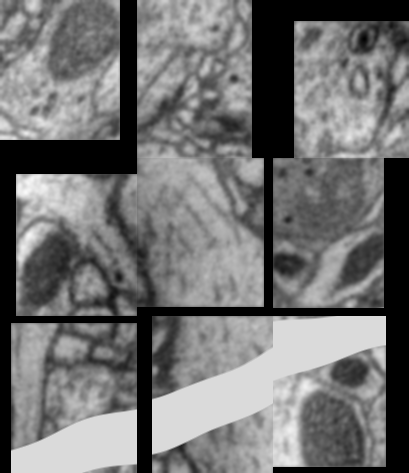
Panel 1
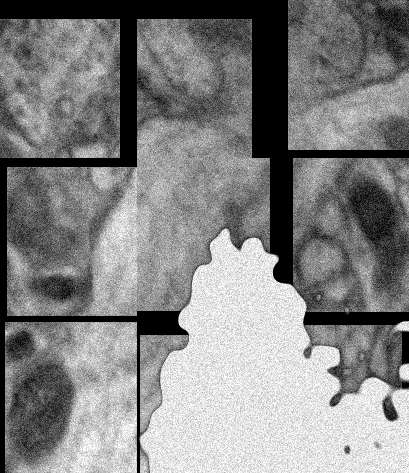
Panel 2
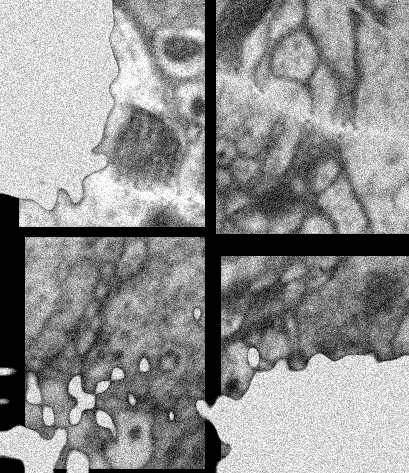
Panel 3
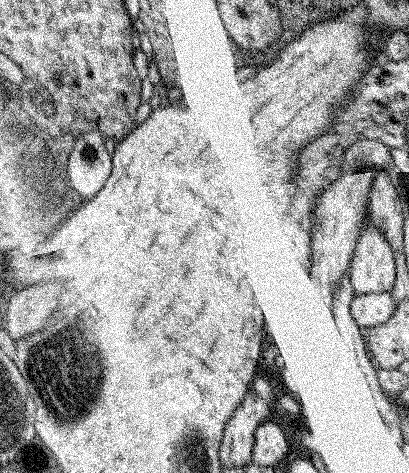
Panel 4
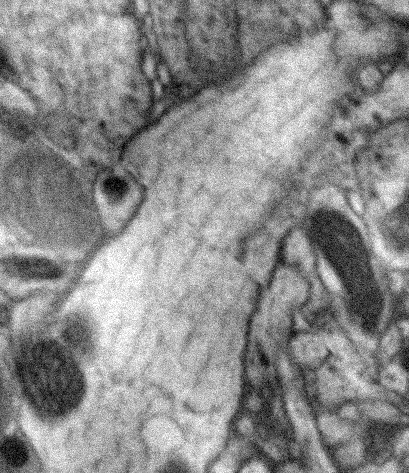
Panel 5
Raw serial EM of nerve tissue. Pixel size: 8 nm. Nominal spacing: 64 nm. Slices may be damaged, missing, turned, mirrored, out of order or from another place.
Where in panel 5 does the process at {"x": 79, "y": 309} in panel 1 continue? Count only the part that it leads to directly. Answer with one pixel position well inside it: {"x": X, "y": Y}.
{"x": 288, "y": 291}

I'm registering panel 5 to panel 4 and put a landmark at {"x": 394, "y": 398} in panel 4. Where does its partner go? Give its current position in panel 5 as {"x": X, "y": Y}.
{"x": 334, "y": 447}

